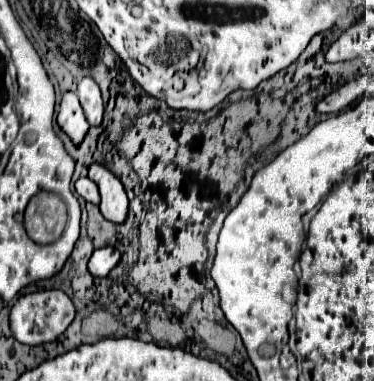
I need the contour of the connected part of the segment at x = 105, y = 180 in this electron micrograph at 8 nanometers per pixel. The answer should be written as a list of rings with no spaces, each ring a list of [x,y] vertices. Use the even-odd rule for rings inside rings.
[[[97,162],[89,166],[89,178],[97,182],[99,192],[101,192],[101,204],[99,204],[101,214],[111,222],[117,222],[117,224],[123,222],[127,216],[129,200],[127,200],[121,180]]]

